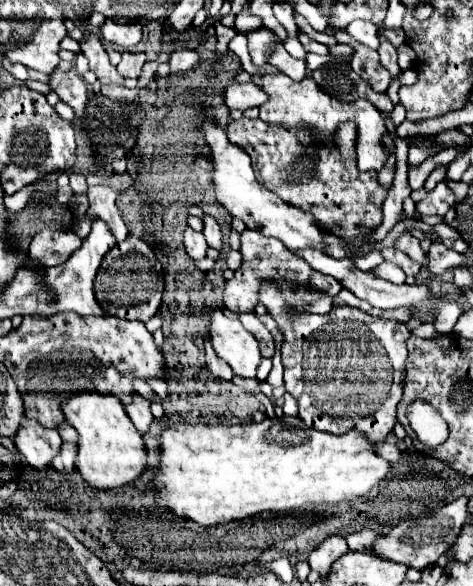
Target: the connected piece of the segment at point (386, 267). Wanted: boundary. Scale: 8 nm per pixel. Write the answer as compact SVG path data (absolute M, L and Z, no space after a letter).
M384 261L377 266L373 274L381 279L390 281L396 284L403 284L406 280L406 274L397 265Z

